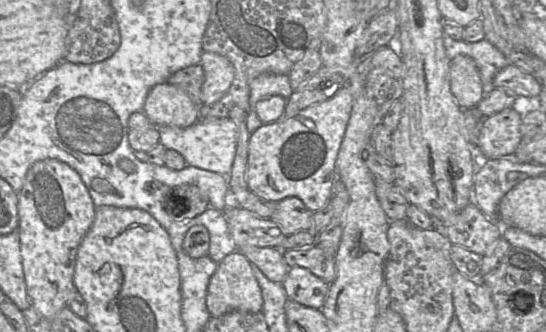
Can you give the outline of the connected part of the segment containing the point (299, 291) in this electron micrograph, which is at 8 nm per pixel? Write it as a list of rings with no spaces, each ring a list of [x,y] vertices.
[[[298,266],[290,268],[281,285],[288,299],[320,310],[330,290],[329,283]]]

